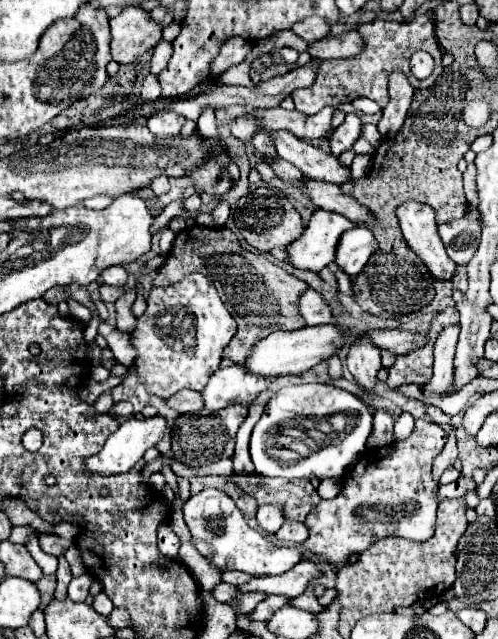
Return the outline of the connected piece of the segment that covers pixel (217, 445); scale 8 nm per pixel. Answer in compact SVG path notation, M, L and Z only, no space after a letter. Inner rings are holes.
M228 406L224 410L202 414L182 414L172 426L172 450L174 458L190 468L198 468L210 462L218 462L220 458L230 458L234 454L236 432L240 424L246 420L246 406Z

